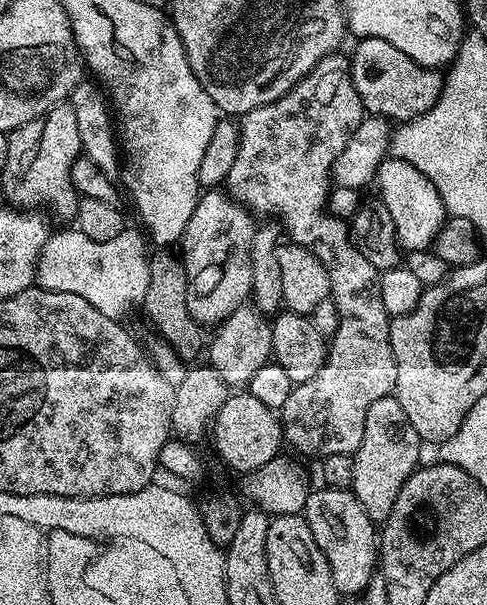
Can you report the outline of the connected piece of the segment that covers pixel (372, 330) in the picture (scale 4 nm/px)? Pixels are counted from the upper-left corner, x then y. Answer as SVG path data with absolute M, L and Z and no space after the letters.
M342 52L327 54L312 72L305 74L288 93L280 96L280 100L252 108L252 112L241 115L236 164L232 164L225 181L235 202L242 203L255 215L267 214L270 217L267 219L277 220L285 237L287 234L293 245L309 246L328 272L330 297L338 309L338 327L333 338L329 339L325 364L312 379L295 385L280 411L283 439L287 445L312 458L352 456L363 439L369 408L376 400L387 398L395 391L396 358L390 343L392 317L381 300L380 272L372 268L372 264L368 264L355 248L351 227L328 209L334 161L340 152L344 152L344 144L352 140L352 132L360 128L363 117L362 101L356 92L356 84L352 84L349 57Z

